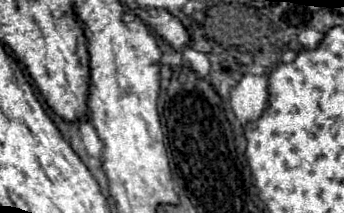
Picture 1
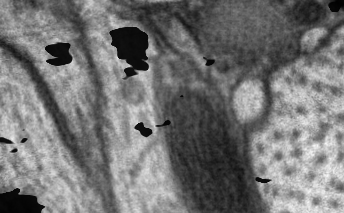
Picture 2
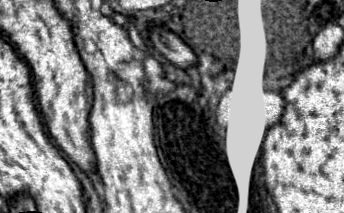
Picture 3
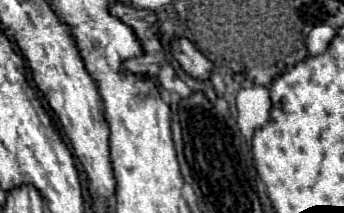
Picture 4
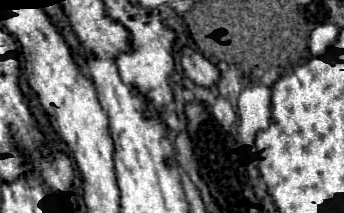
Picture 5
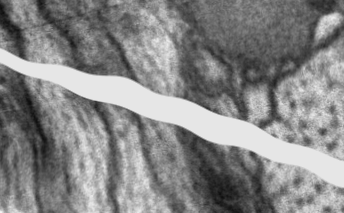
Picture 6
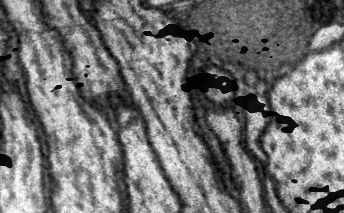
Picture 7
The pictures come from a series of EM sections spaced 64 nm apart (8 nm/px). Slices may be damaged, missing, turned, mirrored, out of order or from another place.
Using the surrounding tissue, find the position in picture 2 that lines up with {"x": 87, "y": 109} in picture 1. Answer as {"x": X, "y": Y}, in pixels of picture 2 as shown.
{"x": 90, "y": 107}

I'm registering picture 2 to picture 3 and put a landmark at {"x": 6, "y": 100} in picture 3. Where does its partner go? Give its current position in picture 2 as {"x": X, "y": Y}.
{"x": 18, "y": 94}

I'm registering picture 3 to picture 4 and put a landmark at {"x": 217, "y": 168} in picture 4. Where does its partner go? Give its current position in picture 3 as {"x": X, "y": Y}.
{"x": 203, "y": 166}

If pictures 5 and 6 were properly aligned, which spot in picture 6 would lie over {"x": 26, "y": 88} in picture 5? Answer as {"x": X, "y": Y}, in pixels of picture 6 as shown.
{"x": 25, "y": 92}

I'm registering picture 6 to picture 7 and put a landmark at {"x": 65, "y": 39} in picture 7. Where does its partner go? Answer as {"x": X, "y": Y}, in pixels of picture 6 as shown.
{"x": 65, "y": 31}

